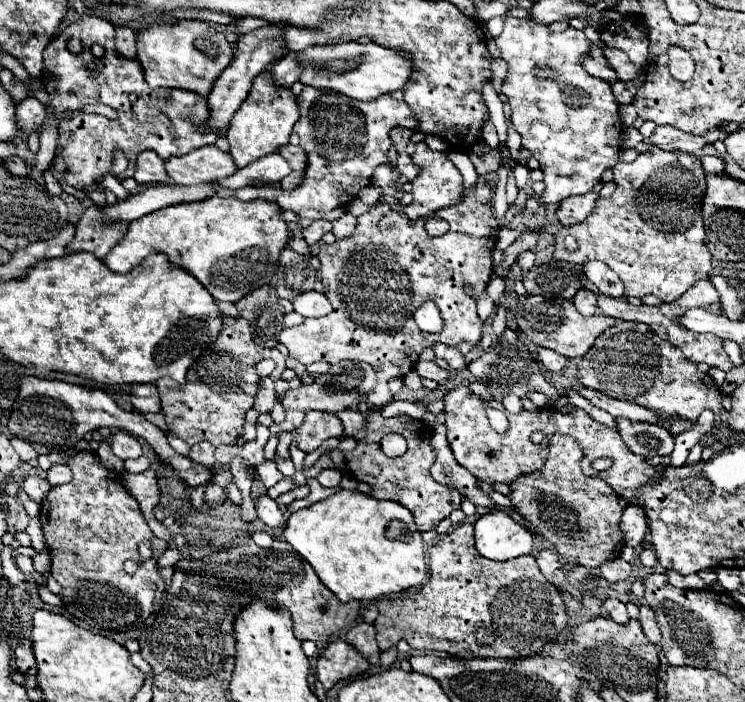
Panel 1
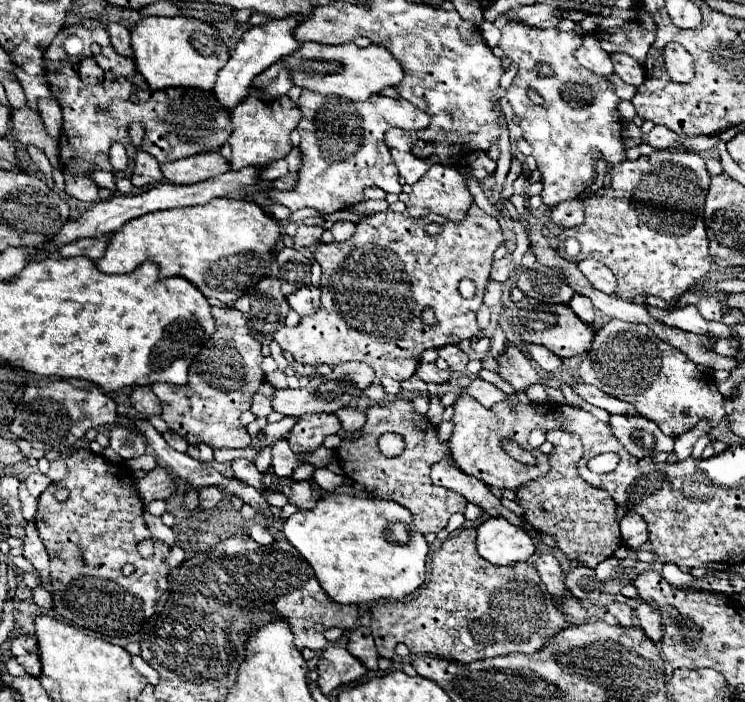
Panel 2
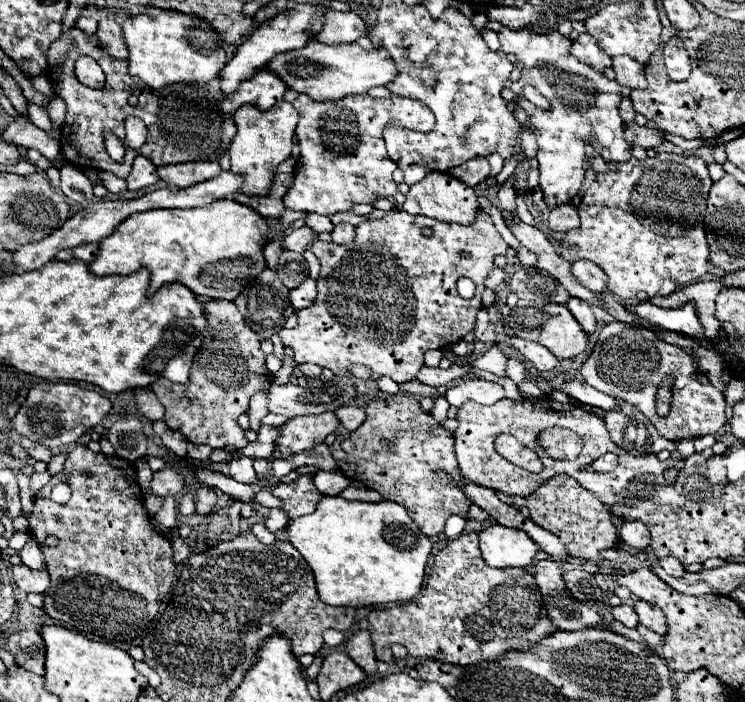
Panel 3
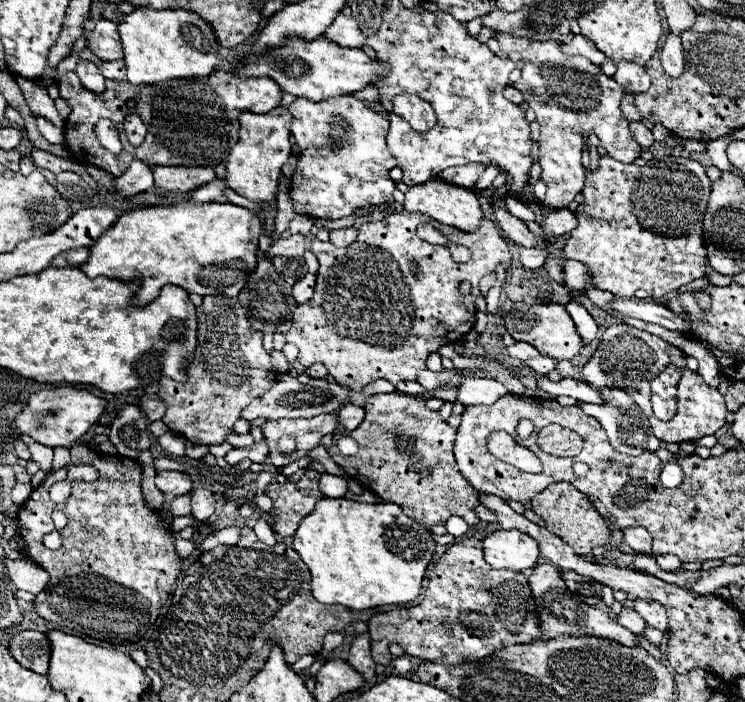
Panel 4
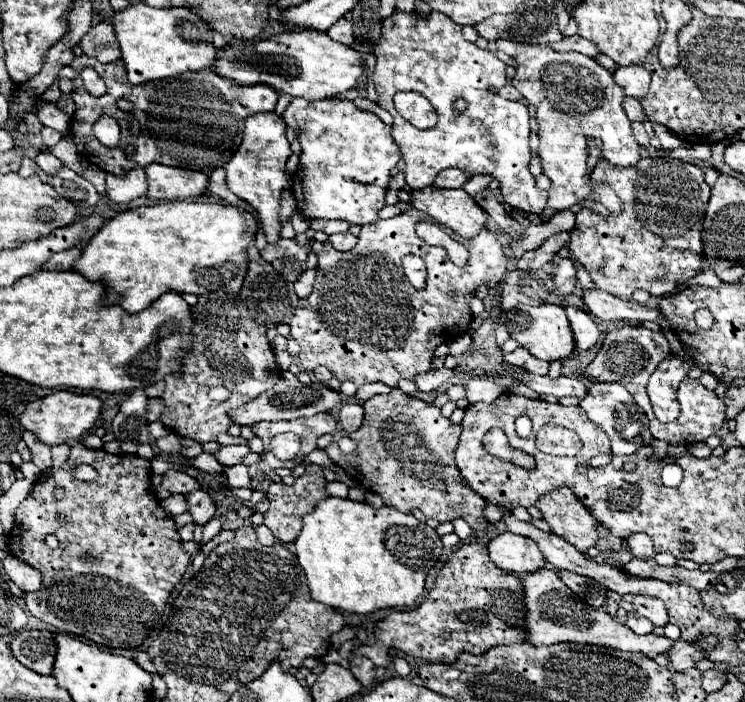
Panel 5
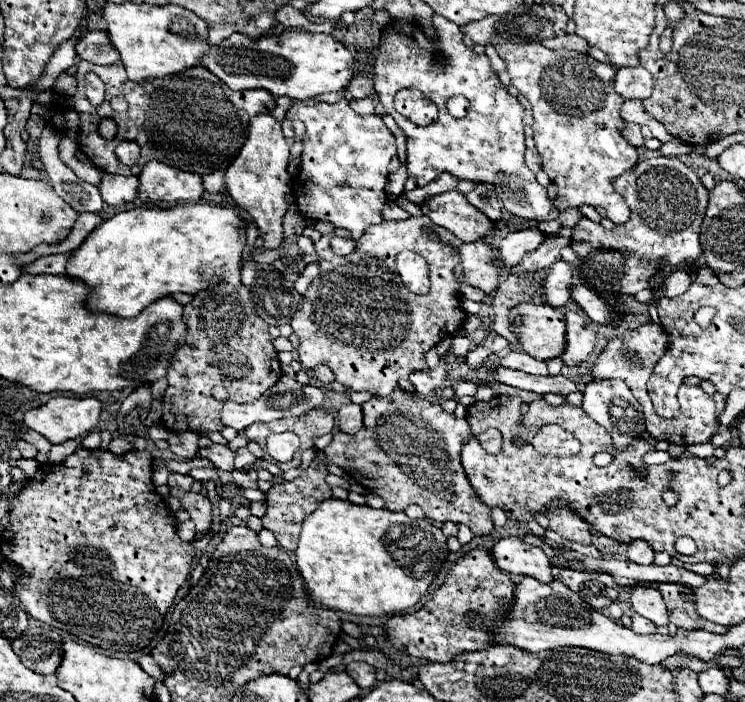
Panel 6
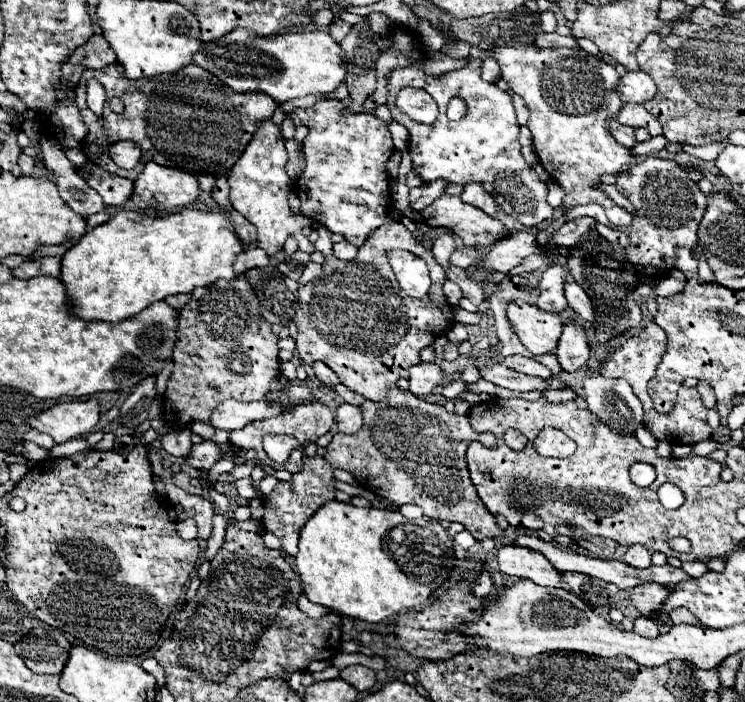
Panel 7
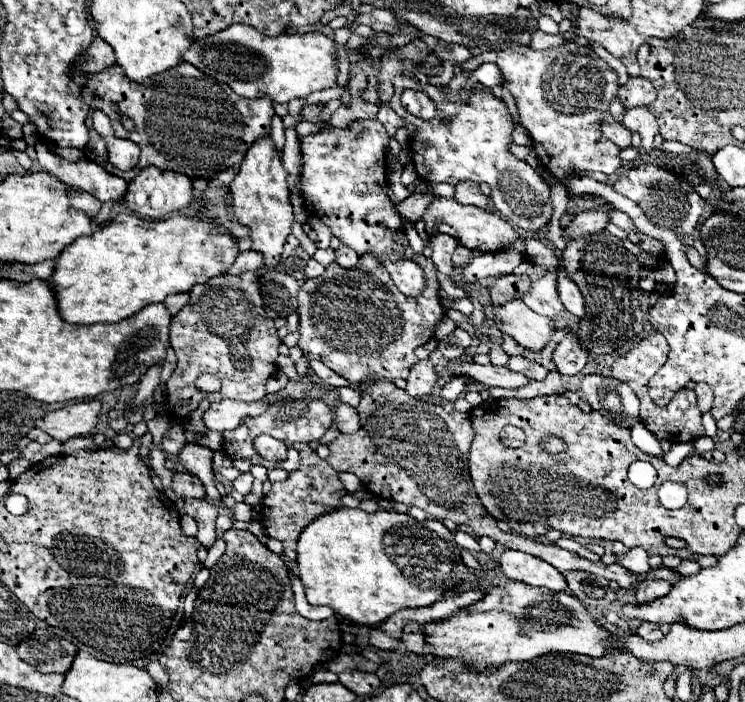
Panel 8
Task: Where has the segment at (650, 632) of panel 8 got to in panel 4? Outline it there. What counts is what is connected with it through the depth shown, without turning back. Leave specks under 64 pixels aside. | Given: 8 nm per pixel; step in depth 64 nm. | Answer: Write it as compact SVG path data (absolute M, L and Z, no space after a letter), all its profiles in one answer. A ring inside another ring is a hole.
M622 608L622 612L616 618L618 624L622 624L624 628L628 628L634 634L640 634L646 628L646 622L632 610L632 608Z

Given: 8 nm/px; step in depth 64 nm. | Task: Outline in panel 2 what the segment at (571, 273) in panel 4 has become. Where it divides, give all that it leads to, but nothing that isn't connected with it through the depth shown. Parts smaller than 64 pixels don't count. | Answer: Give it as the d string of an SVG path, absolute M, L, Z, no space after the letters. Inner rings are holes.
M588 258L588 260L582 260L578 268L596 290L602 290L606 294L616 294L616 276L612 276L612 270L608 266L600 264L598 260Z

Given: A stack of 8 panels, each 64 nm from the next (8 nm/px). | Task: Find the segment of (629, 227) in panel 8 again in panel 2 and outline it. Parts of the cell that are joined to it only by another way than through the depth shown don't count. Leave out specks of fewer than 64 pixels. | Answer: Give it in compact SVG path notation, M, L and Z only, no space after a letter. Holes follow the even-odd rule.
M510 20L502 28L500 48L506 58L518 68L514 82L506 88L506 100L512 104L514 116L518 118L518 126L522 128L522 138L532 146L532 156L538 162L538 170L542 174L542 202L546 206L556 206L564 200L580 196L596 178L596 160L606 164L616 164L626 160L626 150L622 146L622 120L618 116L618 96L614 94L614 86L608 78L596 76L588 72L576 60L576 48L584 42L584 36L576 32L560 32L556 28L532 28L522 22ZM528 90L534 90L544 102L534 104L528 96Z

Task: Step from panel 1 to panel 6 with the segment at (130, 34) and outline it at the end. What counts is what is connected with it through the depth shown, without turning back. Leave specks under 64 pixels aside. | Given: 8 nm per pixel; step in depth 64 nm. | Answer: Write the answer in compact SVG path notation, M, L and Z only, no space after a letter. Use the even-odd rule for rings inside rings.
M88 30L76 44L76 52L80 58L94 64L114 64L118 62L118 52L112 48L108 40L108 32L104 30Z

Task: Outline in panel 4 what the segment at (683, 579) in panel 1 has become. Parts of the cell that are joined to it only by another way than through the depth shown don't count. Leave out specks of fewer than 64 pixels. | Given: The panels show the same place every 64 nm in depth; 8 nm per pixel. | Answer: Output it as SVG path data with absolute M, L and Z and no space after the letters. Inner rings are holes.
M670 554L658 556L656 562L658 562L664 570L668 570L668 572L676 572L676 568L682 568L682 562L680 562L676 556L670 556Z

